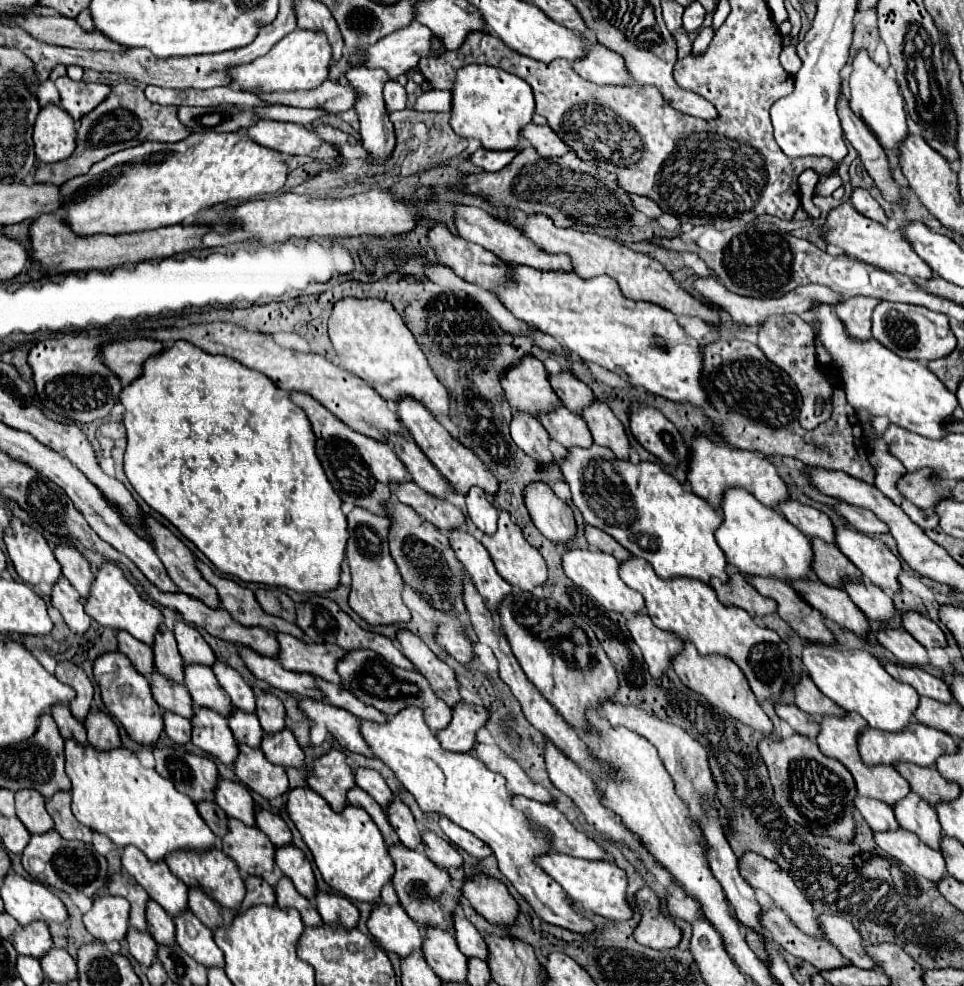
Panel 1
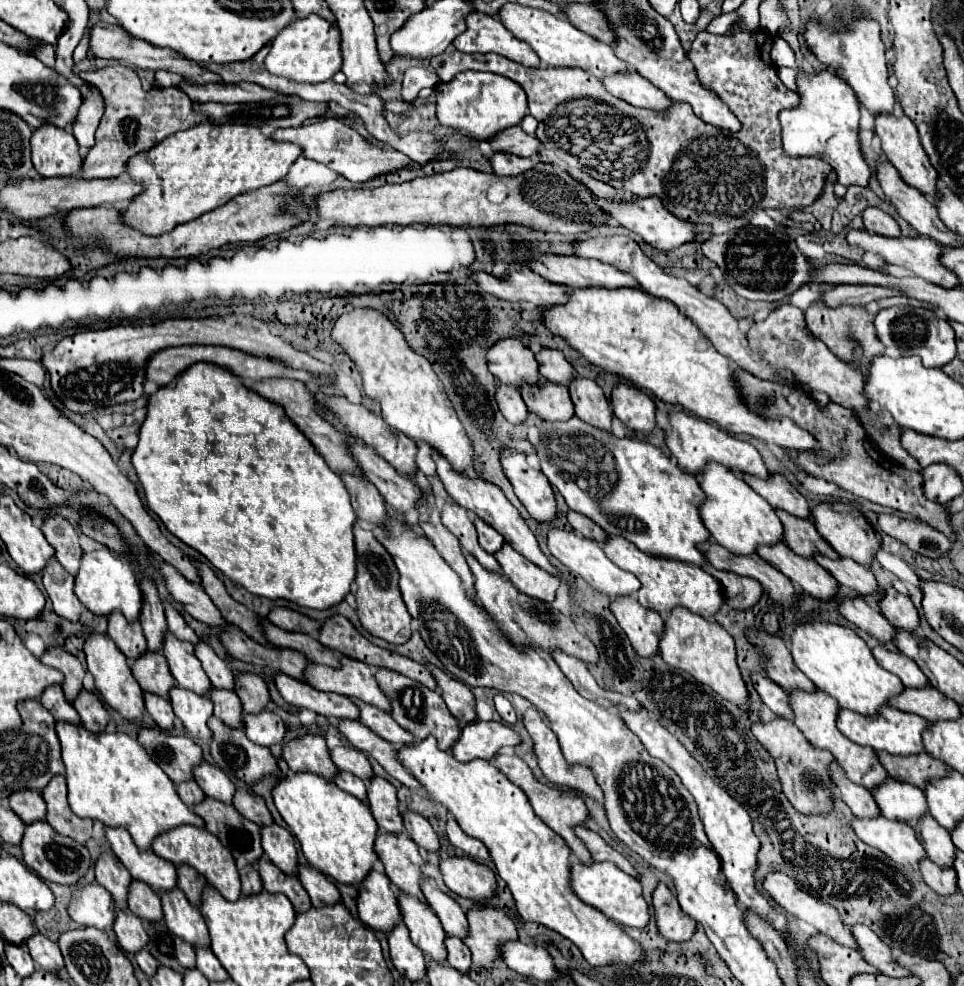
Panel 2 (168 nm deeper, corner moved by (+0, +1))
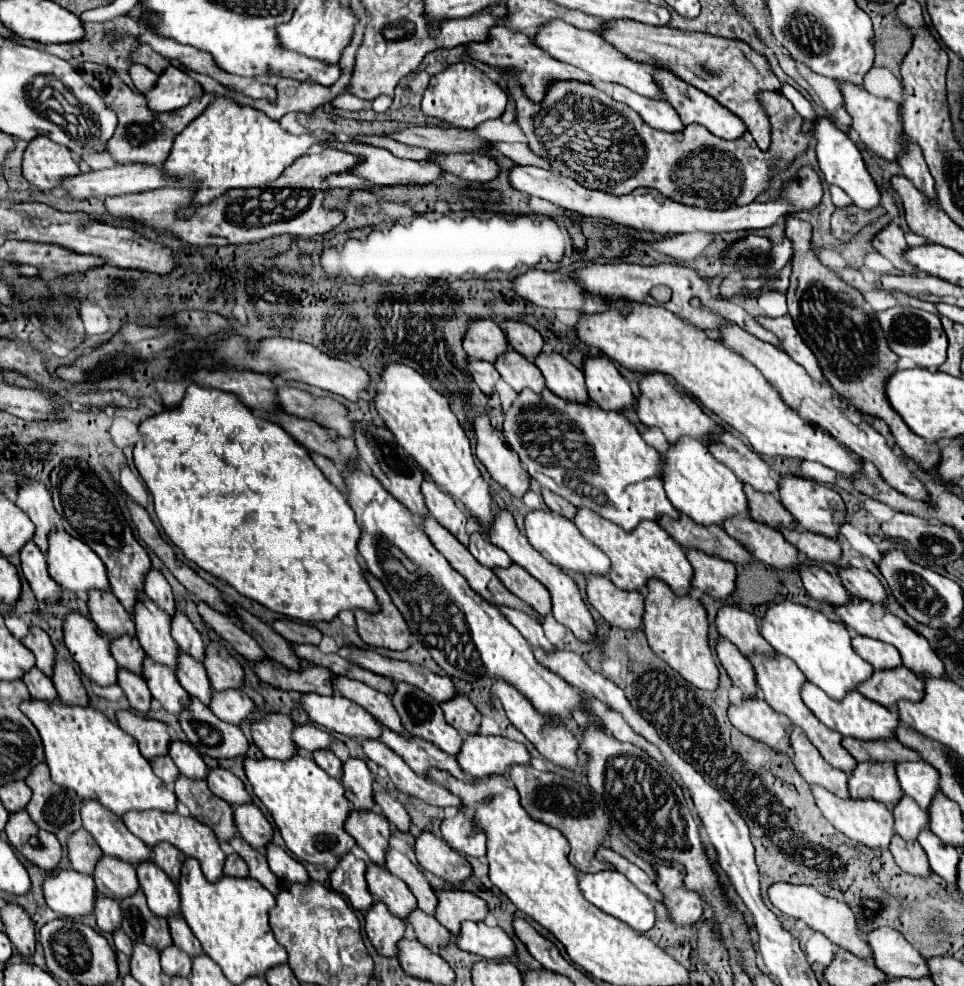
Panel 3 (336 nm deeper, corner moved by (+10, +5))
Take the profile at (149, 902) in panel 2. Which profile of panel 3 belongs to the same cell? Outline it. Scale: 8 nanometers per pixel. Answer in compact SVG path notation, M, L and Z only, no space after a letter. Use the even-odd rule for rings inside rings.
M101 856L97 870L93 872L93 880L97 892L115 900L123 900L139 890L135 868L113 856Z

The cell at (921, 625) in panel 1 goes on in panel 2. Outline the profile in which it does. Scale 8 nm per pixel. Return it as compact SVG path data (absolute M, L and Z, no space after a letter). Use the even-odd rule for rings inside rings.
M889 588L889 590L885 590L885 596L883 596L879 608L881 608L881 614L897 630L907 630L913 634L919 630L919 612L907 594L901 594L895 588Z

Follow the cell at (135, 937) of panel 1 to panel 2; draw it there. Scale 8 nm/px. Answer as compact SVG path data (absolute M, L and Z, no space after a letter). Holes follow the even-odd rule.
M117 912L115 918L115 926L113 926L115 934L117 934L117 942L125 952L139 952L149 944L149 936L143 928L141 918L137 918L131 912Z

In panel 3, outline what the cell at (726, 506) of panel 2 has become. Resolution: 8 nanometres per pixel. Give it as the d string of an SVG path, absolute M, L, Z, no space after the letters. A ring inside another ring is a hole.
M677 440L677 444L669 444L667 452L661 454L663 458L663 488L667 492L667 498L671 500L671 504L687 514L689 518L693 518L697 524L703 526L711 526L711 524L723 524L725 518L731 516L747 516L747 498L743 492L743 484L739 482L739 478L719 460L713 458L713 454L707 450L707 444L701 440Z

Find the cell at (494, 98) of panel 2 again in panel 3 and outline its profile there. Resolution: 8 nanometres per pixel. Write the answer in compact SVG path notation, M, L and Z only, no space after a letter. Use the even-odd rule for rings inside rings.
M457 62L447 66L443 72L435 74L425 90L421 110L427 116L435 116L443 122L449 122L451 126L459 128L475 128L485 120L491 118L501 118L507 106L507 92L487 78L479 68L475 68L471 62Z

